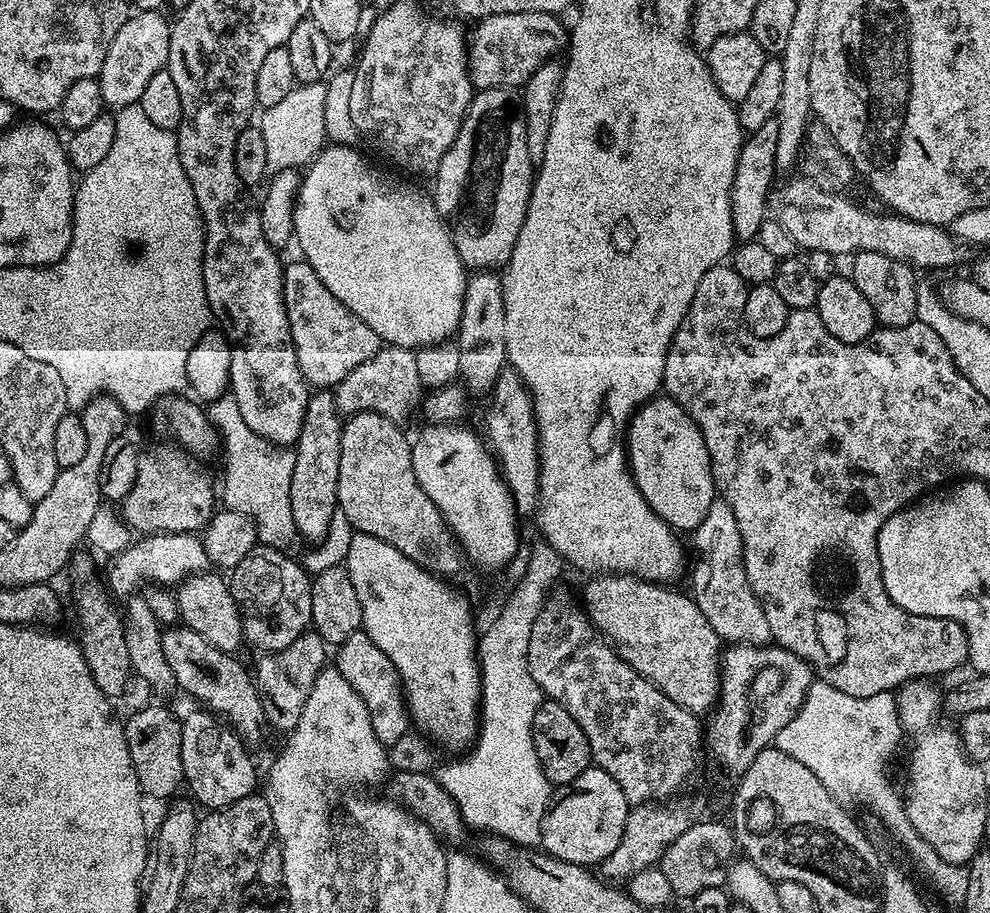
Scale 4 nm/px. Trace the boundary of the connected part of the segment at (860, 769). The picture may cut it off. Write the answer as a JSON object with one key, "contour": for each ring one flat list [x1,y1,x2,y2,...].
{"contour":[[814,682,794,718,778,730,774,746,802,762,802,766,806,766,806,770,810,770,837,800,857,800,876,817,880,813,880,777,887,774,886,762,903,736,893,693,854,698,842,694,842,690,834,690,834,686]]}

